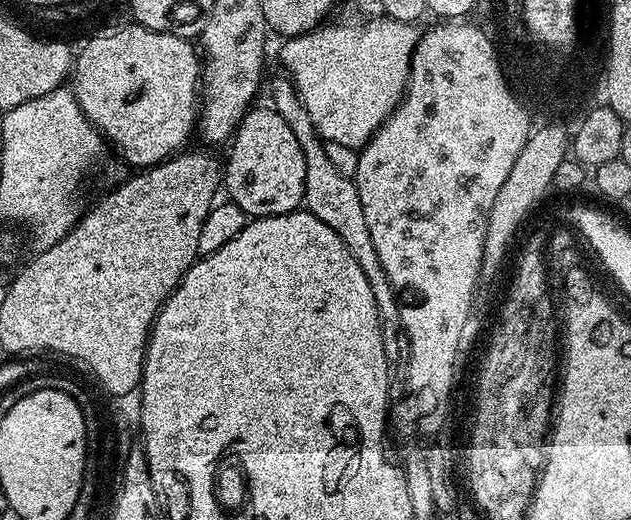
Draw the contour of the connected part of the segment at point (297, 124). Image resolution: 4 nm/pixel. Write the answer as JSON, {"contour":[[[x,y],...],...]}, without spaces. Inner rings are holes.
{"contour":[[[284,79],[277,80],[270,86],[268,103],[277,111],[279,118],[283,118],[287,126],[291,126],[291,134],[295,134],[295,142],[299,142],[299,150],[303,150],[303,162],[307,166],[304,207],[312,216],[319,218],[319,222],[327,222],[327,226],[331,226],[331,230],[339,234],[343,246],[351,250],[351,258],[359,262],[359,270],[367,274],[367,282],[371,282],[371,294],[375,294],[377,303],[379,330],[383,338],[383,358],[387,358],[389,367],[389,394],[394,401],[401,400],[407,393],[409,339],[401,317],[402,305],[397,304],[398,293],[379,262],[379,254],[375,254],[375,242],[371,242],[371,230],[367,230],[367,218],[363,215],[363,202],[359,202],[359,190],[354,177],[344,176],[337,169],[336,162],[329,157],[330,149],[326,141],[322,140],[315,130],[315,122],[311,122],[311,114],[307,114],[299,98],[297,87],[292,79]]]}

